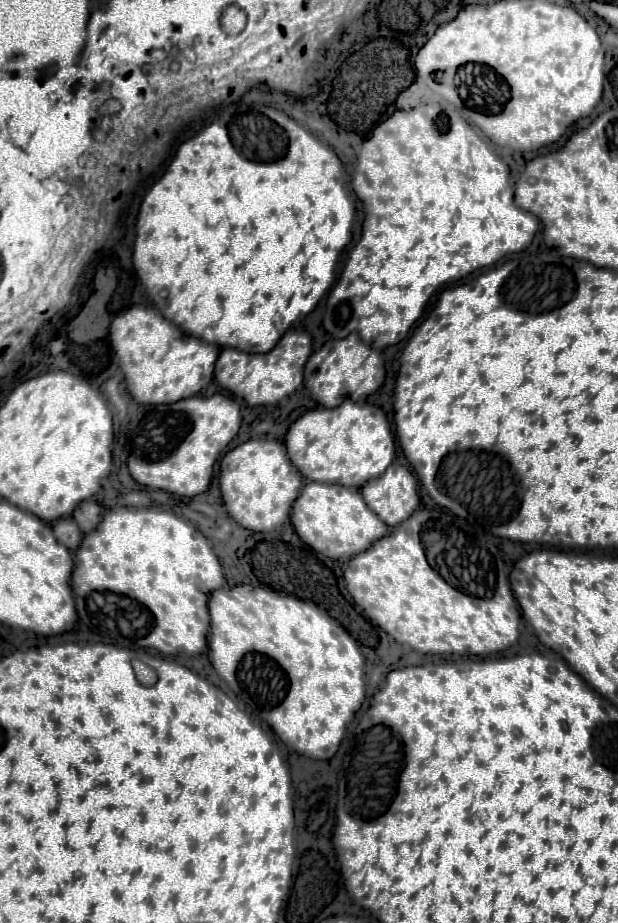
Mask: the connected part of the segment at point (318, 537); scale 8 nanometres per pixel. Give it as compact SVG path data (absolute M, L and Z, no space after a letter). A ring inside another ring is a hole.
M308 482L292 504L290 520L304 544L332 560L350 560L354 554L366 550L370 542L386 534L386 524L366 506L362 494L356 488L346 488L340 484Z

